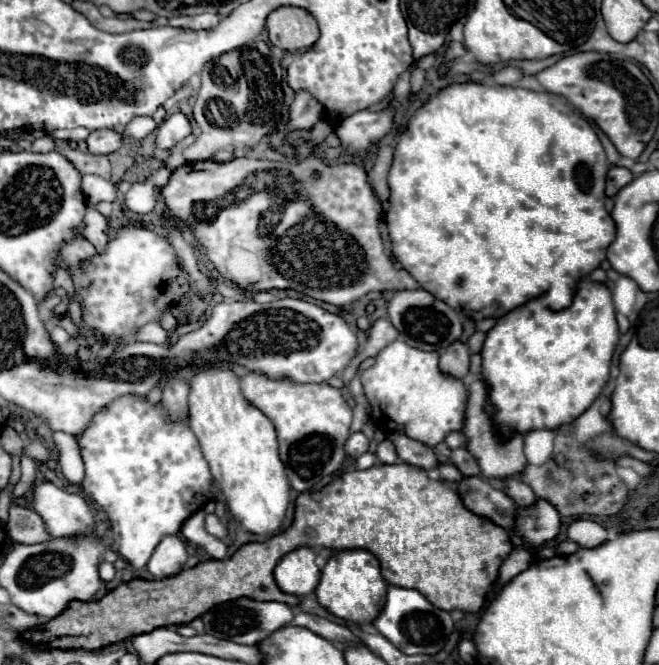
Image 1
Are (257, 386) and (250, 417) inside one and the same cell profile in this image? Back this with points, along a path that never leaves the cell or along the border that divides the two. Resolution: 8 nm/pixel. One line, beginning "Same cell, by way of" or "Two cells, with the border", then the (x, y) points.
Two cells, with the border (239, 378), (243, 398), (251, 406), (258, 408), (265, 414), (275, 427), (280, 459), (285, 465), (291, 486)

